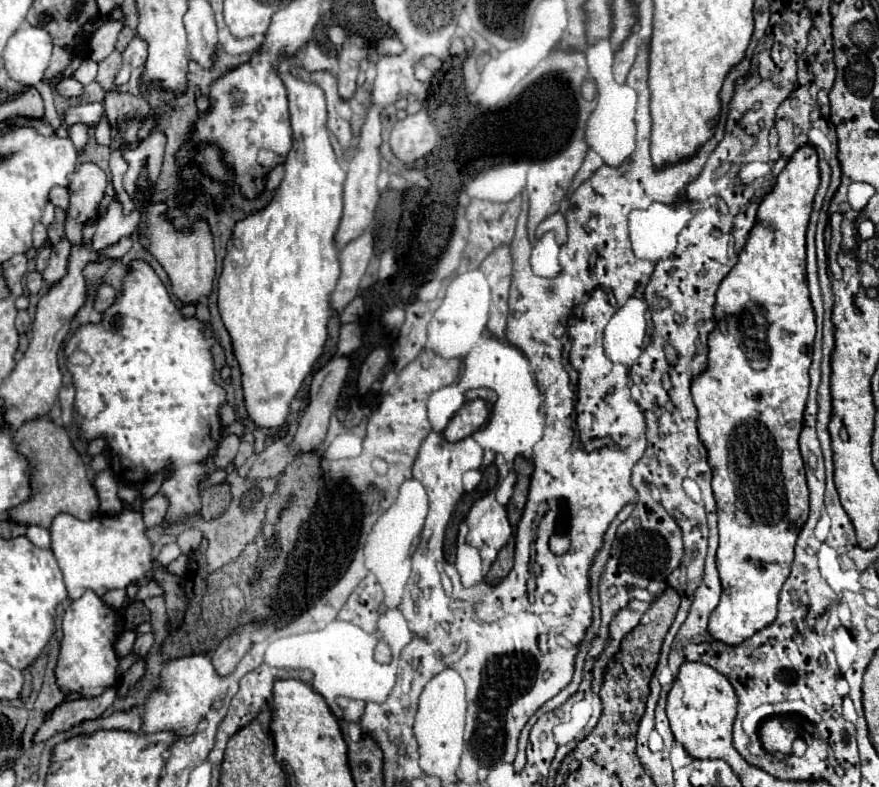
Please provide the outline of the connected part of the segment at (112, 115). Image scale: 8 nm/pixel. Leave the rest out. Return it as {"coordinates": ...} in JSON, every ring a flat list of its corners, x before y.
{"coordinates":[[107,91,107,95,105,95,105,113,107,113,111,125,115,125,121,115,127,115,127,117,133,117,133,119,141,119,149,111,151,111,149,103,137,99,131,93]]}

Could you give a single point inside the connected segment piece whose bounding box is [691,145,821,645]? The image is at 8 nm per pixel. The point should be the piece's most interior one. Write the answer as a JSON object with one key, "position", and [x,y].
{"position":[751,398]}

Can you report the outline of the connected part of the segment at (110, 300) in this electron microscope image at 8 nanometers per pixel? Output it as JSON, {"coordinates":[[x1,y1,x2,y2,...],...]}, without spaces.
{"coordinates":[[101,285,97,291,97,299,95,299,95,309,99,313,105,313,105,309,109,309,109,305,113,305,117,301,117,291,111,285]]}

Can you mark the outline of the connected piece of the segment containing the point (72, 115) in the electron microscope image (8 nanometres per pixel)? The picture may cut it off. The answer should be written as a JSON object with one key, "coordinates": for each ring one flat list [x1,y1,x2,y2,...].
{"coordinates":[[85,103,85,105,77,105,71,107,67,111,67,123,85,123,85,125,97,125,99,117,103,115,103,103]]}

